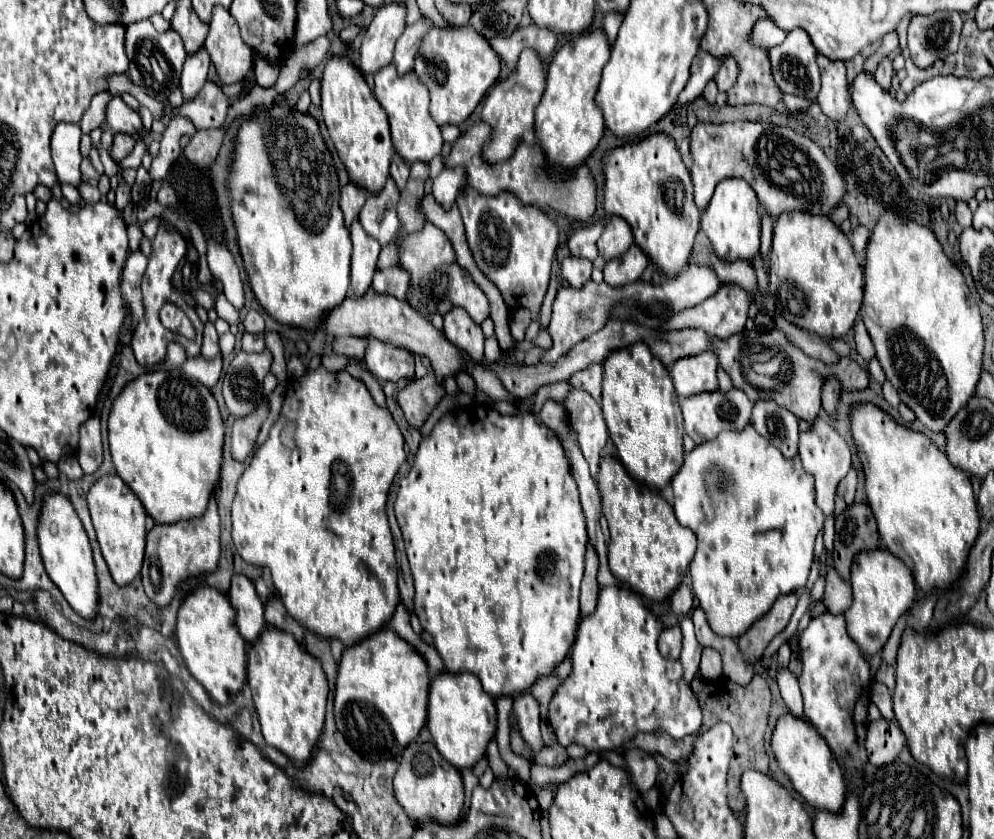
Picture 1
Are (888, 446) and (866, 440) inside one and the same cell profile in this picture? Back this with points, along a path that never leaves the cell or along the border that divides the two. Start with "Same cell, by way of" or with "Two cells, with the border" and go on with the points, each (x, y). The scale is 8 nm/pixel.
Same cell, by way of (876, 444)

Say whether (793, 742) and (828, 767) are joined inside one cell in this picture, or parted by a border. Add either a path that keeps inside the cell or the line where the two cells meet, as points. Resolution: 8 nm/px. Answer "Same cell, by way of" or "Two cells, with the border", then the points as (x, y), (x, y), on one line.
Same cell, by way of (809, 753)

